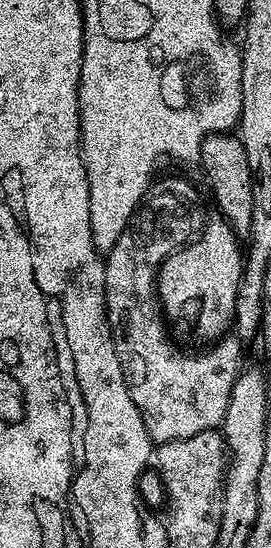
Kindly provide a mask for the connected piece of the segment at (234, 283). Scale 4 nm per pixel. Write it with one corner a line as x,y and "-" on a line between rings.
215,217
203,229
202,236
200,235
201,231
197,238
173,251
162,262
162,268
158,271
158,300
162,302
162,310
171,324
179,323
180,326
187,327
198,339
217,341
234,321
238,282
242,280
244,266
244,251
241,246
238,248
239,236
235,235
229,223
221,217

